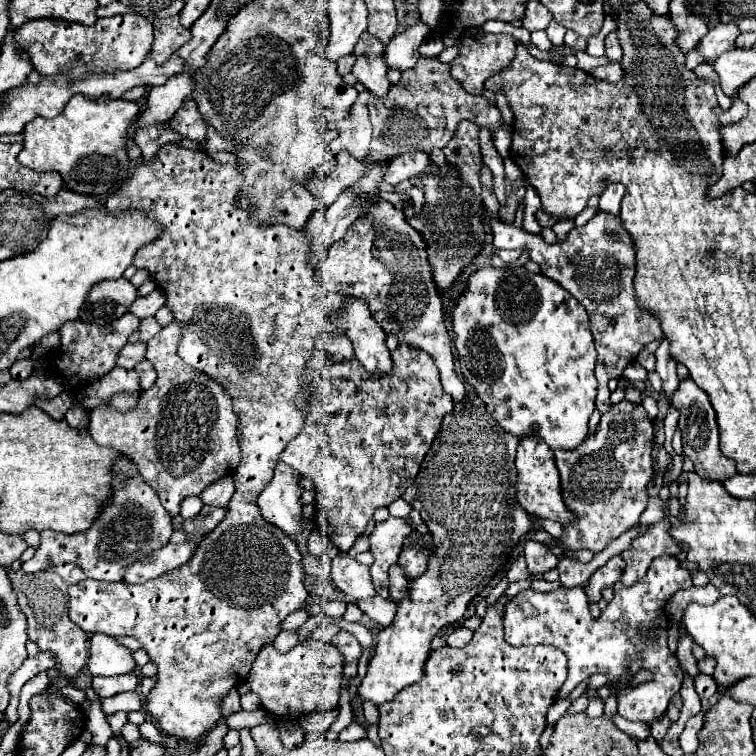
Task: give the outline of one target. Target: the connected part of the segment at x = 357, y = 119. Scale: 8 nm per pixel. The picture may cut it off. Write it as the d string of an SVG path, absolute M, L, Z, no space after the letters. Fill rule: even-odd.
M360 92L350 118L338 122L338 128L342 128L342 138L346 138L346 148L352 150L356 156L364 156L368 152L368 144L372 138L372 126L368 122L368 108L366 100L370 98L370 92Z

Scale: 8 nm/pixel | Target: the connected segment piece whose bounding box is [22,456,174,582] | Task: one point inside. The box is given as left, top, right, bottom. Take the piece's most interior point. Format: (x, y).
(133, 525)

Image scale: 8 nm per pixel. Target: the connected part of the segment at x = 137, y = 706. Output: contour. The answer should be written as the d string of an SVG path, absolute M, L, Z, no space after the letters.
M128 692L128 694L116 694L112 698L102 698L102 710L104 714L114 714L114 712L134 712L134 710L142 710L142 698L136 692Z

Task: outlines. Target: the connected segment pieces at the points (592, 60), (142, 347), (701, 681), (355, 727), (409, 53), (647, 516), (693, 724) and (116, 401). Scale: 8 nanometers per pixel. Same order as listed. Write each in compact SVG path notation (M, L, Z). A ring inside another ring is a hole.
M584 51L576 52L575 56L578 60L577 67L588 73L590 73L592 69L598 66L606 65L610 63L607 56L593 57L588 55Z
M136 342L136 344L126 344L122 348L122 352L118 354L118 362L116 366L122 366L126 370L132 370L138 362L144 360L146 354L146 344L144 342Z
M699 674L695 678L694 684L698 695L703 701L707 701L713 696L715 692L711 690L718 689L718 685L712 675Z
M352 722L348 728L344 728L340 732L340 740L342 742L352 742L352 740L362 740L366 736L366 728L358 722Z
M418 20L406 32L396 34L390 40L390 44L386 46L386 62L388 62L388 68L408 70L408 68L416 66L416 60L420 58L418 46L422 44L424 36L428 36L428 34L430 34L430 28L422 20Z
M654 496L654 498L648 500L646 512L644 512L640 518L642 518L642 520L640 520L640 526L644 526L644 524L654 524L654 522L658 522L660 518L664 518L662 508L660 508L660 498L658 498L658 496Z
M704 714L702 716L694 716L694 718L690 718L688 720L688 724L686 724L686 728L679 737L679 744L682 748L683 754L694 755L696 750L698 749L698 730L702 728L702 720L704 718Z
M118 392L110 398L110 406L120 410L120 412L128 412L128 410L134 410L136 408L136 402L138 402L140 394L138 392Z

